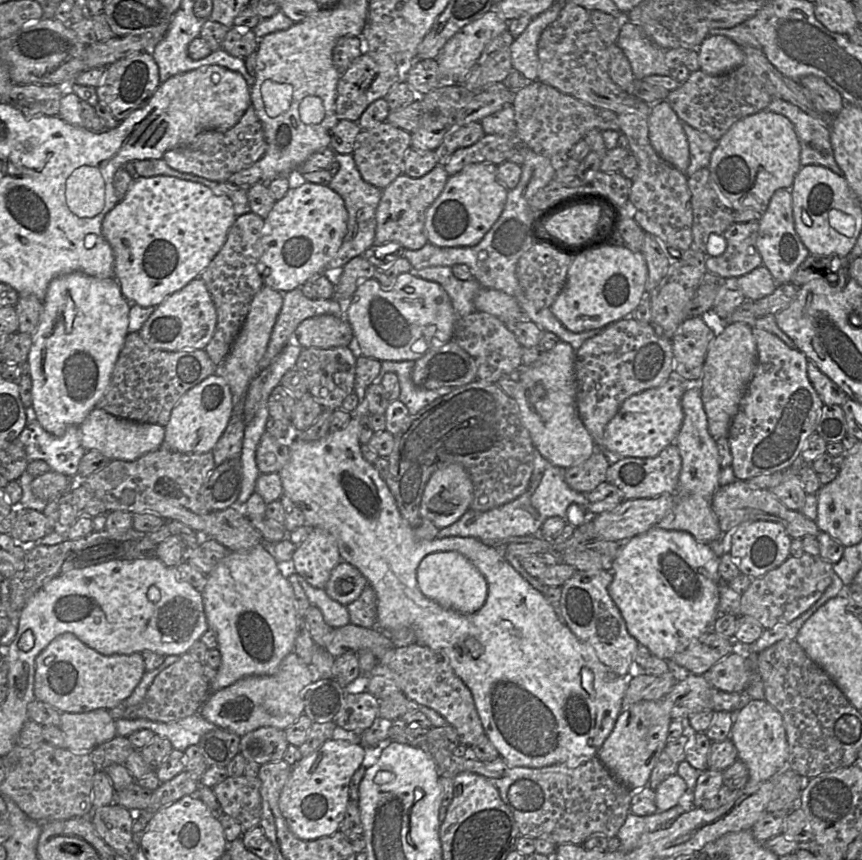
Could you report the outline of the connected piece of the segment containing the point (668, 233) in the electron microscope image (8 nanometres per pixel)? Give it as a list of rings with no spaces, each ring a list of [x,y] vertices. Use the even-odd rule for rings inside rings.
[[[646,114],[618,115],[619,131],[626,136],[630,153],[638,164],[637,174],[631,180],[626,213],[632,216],[646,234],[656,237],[667,249],[686,252],[693,243],[693,210],[688,177],[656,153],[649,139],[648,118],[649,115]]]

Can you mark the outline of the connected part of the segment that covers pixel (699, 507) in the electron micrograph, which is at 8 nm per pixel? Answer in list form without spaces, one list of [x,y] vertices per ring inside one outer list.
[[[699,383],[688,385],[682,396],[681,405],[684,417],[674,442],[682,459],[679,484],[674,493],[672,510],[656,526],[664,530],[684,531],[701,543],[710,544],[724,534],[712,509],[712,498],[720,487],[721,466],[716,440],[708,431],[708,419],[704,411]]]

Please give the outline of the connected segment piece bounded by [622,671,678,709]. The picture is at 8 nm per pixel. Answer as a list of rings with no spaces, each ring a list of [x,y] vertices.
[[[669,671],[660,676],[640,674],[629,677],[628,686],[622,700],[622,709],[641,701],[660,700],[678,683]]]

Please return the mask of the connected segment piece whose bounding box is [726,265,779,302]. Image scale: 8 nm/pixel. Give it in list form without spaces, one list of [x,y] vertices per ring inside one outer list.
[[[763,265],[739,278],[726,279],[726,289],[739,290],[746,301],[752,302],[772,294],[778,285],[770,271]]]

